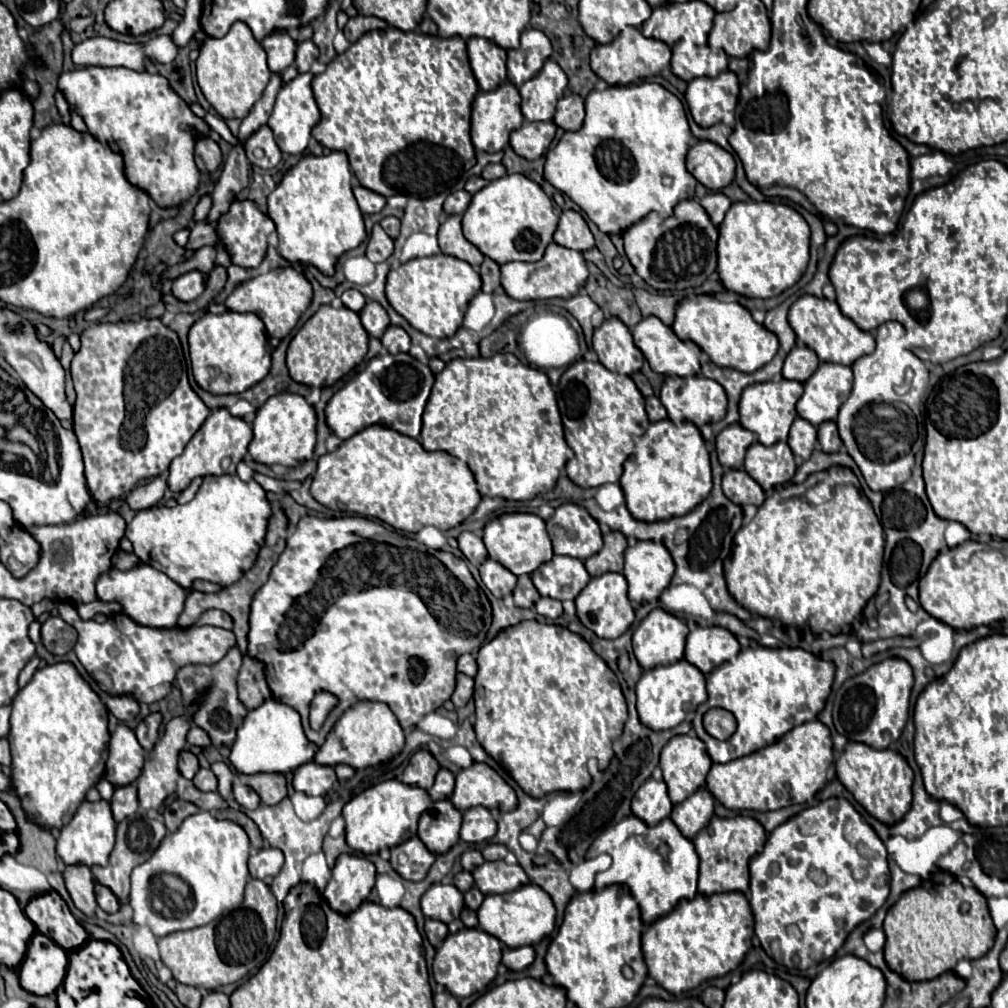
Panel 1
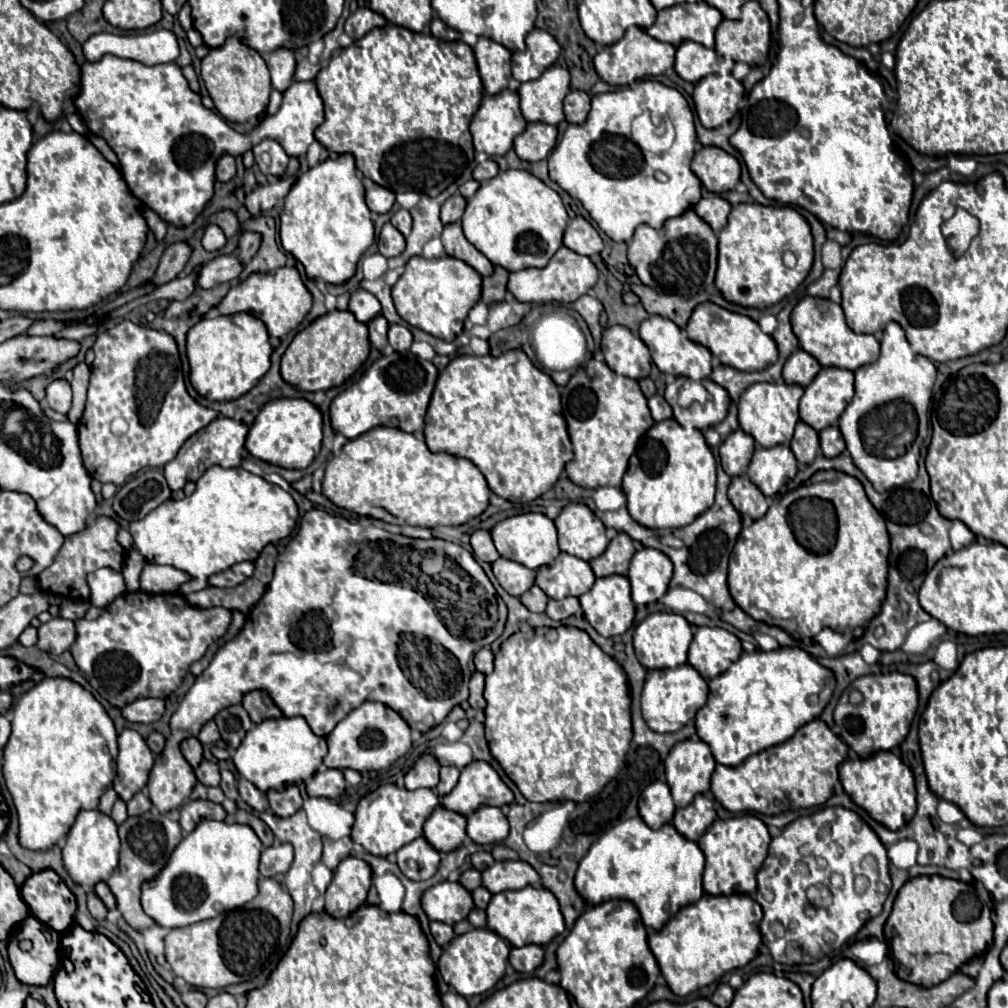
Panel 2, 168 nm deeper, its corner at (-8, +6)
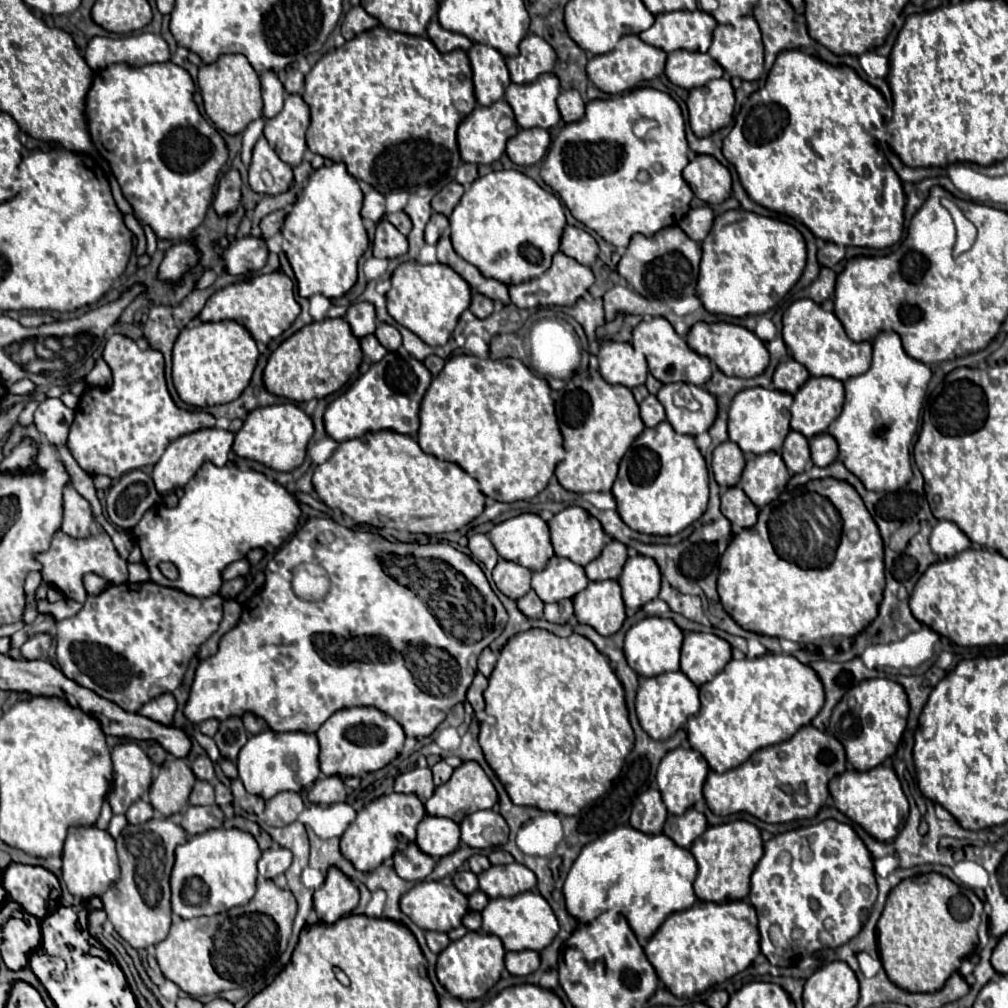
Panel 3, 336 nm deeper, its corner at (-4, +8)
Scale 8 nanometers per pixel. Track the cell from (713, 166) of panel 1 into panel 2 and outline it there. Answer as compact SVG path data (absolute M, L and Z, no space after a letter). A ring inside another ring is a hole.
M702 146L696 152L692 160L692 172L698 176L702 186L714 194L734 190L736 182L740 180L738 160L716 146Z

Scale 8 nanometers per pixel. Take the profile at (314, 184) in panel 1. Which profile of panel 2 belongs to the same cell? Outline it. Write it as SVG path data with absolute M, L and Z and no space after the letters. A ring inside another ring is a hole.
M342 154L336 160L328 158L326 162L304 172L298 182L292 186L288 196L284 198L284 206L288 214L280 218L280 242L286 252L290 252L306 270L310 280L322 280L326 284L344 284L356 272L356 264L360 256L374 242L374 226L370 220L370 210L364 200L364 186L356 176L354 158L350 154Z

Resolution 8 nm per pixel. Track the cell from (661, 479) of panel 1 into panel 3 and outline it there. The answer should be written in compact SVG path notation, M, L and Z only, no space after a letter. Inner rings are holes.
M664 420L654 428L646 428L628 448L626 456L620 462L618 478L612 486L612 494L618 504L620 518L636 532L644 534L660 534L672 536L684 530L690 522L698 520L708 506L708 468L706 460L700 454L696 442L688 434L678 434L674 428Z

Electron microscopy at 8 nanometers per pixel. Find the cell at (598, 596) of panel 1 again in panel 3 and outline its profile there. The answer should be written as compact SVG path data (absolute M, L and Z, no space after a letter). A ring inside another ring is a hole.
M616 580L590 582L586 590L572 598L572 602L578 622L592 626L598 634L612 636L622 628L626 608L622 600L622 588Z

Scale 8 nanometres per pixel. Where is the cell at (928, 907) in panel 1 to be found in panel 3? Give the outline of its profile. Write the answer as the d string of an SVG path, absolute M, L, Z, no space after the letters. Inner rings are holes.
M930 872L930 874L920 874L908 880L902 880L886 900L886 908L878 920L878 950L880 950L880 960L882 966L888 974L888 978L908 990L908 992L934 992L944 986L944 982L950 978L952 972L956 972L962 964L962 960L974 952L978 946L978 924L982 918L982 902L980 898L966 888L960 888L954 884L950 878ZM962 902L970 904L968 908L960 908ZM884 950L884 956L882 956Z

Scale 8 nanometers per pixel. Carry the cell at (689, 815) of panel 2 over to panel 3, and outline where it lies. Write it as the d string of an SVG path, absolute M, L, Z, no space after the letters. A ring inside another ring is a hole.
M696 808L686 810L686 814L674 816L670 814L666 824L664 824L664 834L670 836L678 846L682 848L690 848L692 842L708 828L706 816L702 812L698 812Z

